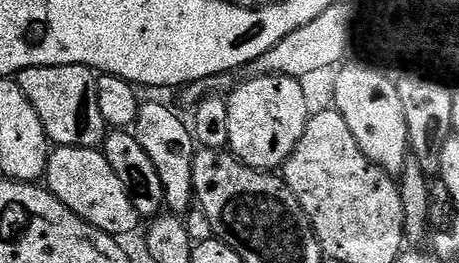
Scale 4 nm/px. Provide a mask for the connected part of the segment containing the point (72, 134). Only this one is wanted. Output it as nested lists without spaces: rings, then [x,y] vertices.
[[[50,65],[49,67],[29,67],[18,73],[17,80],[21,91],[25,91],[25,99],[33,103],[33,111],[37,111],[37,119],[41,119],[41,127],[45,127],[45,135],[52,146],[85,147],[99,149],[106,139],[109,126],[101,115],[98,102],[98,76],[95,70],[84,65]]]

